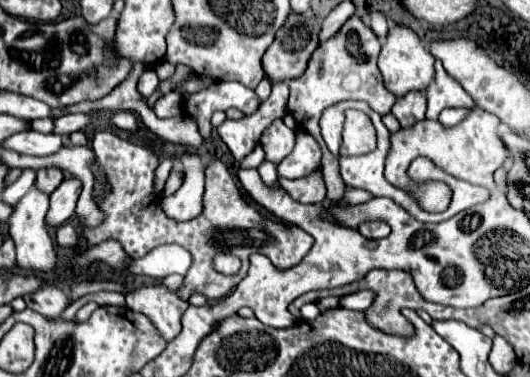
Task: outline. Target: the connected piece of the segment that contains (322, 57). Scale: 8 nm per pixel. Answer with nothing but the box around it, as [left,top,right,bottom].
[288,16,397,202]

